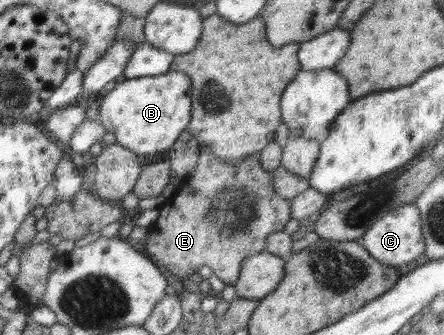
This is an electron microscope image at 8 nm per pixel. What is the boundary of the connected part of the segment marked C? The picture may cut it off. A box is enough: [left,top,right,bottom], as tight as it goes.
[359,203,426,267]

